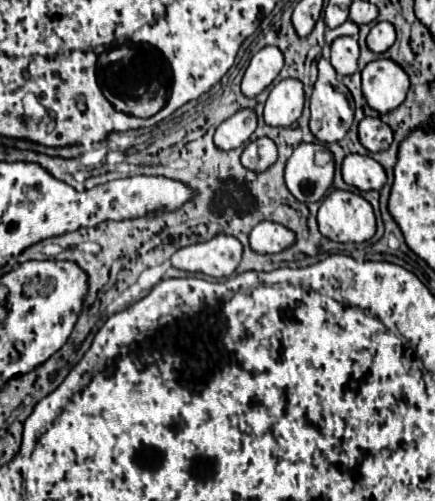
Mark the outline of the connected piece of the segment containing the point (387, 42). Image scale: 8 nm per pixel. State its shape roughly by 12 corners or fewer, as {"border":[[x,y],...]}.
{"border":[[378,21],[370,35],[368,47],[384,53],[396,41],[394,25]]}

